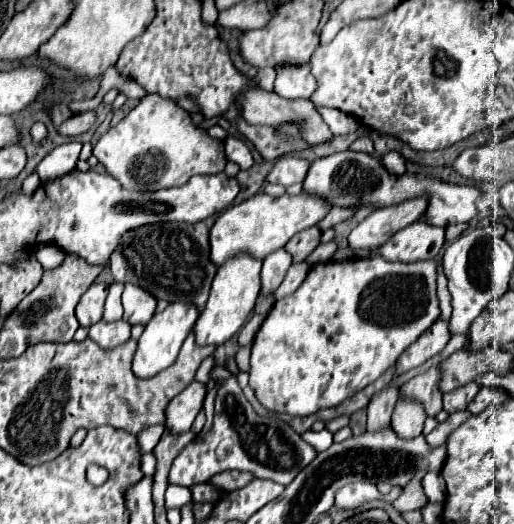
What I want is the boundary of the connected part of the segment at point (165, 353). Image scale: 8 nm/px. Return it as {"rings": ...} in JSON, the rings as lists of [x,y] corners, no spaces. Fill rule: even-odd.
{"rings":[[[172,303],[166,311],[156,313],[144,327],[144,333],[138,339],[138,347],[132,359],[132,371],[138,379],[150,379],[154,375],[158,375],[160,371],[164,371],[166,367],[170,367],[176,357],[178,351],[186,339],[186,335],[190,333],[190,329],[194,327],[198,319],[198,309],[192,305],[184,305],[184,303]]]}

